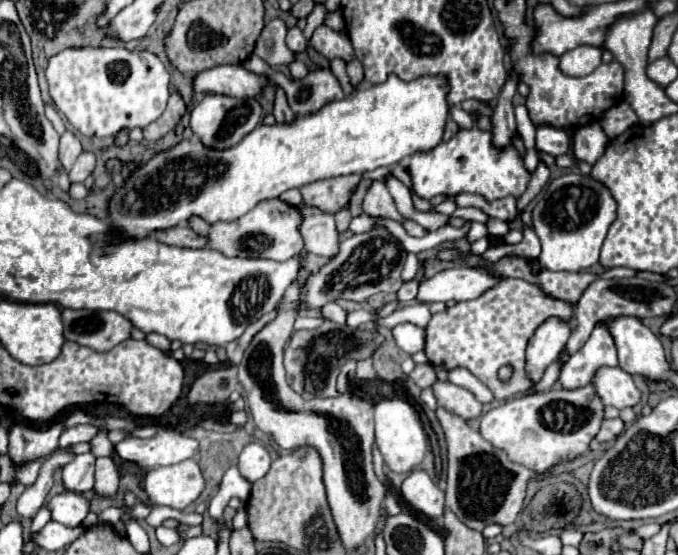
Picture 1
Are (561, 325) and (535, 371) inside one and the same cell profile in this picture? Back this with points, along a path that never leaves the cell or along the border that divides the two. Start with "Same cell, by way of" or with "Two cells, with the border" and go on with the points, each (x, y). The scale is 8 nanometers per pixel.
Same cell, by way of (548, 348)

